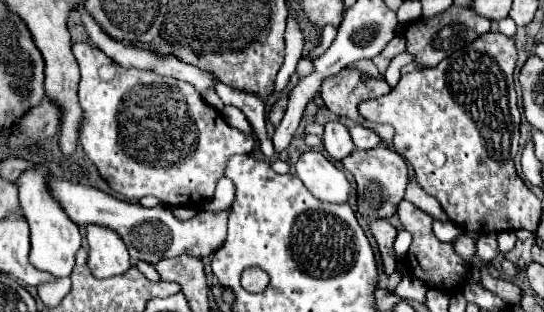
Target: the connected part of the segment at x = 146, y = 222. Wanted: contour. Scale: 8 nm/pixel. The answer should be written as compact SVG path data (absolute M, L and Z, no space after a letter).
M51 177L49 187L55 195L55 199L61 203L61 207L67 211L67 215L81 227L85 225L103 225L107 229L113 229L123 243L127 245L131 259L143 259L147 263L157 263L167 257L177 257L181 253L189 253L195 257L207 257L215 249L219 249L227 235L227 211L223 213L197 213L189 221L179 221L173 217L171 209L167 205L157 205L153 209L147 209L139 203L125 203L119 201L99 189L71 183L65 179Z

